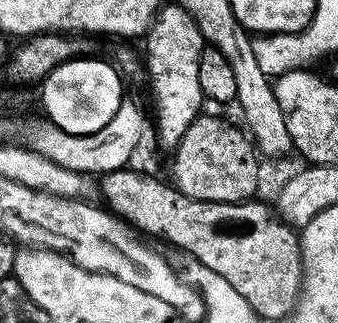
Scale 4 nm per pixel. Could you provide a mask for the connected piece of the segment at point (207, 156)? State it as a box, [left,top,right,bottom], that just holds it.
[173,114,257,202]

